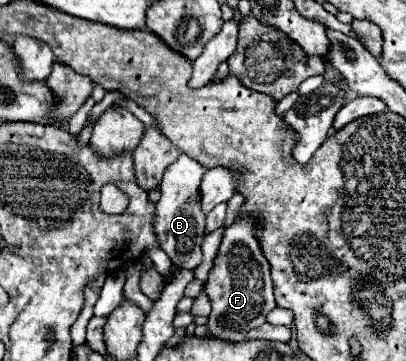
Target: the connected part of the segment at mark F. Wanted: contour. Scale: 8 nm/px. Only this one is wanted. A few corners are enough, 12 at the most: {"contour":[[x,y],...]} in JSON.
{"contour":[[259,219],[223,233],[209,337],[243,341],[277,307]]}

